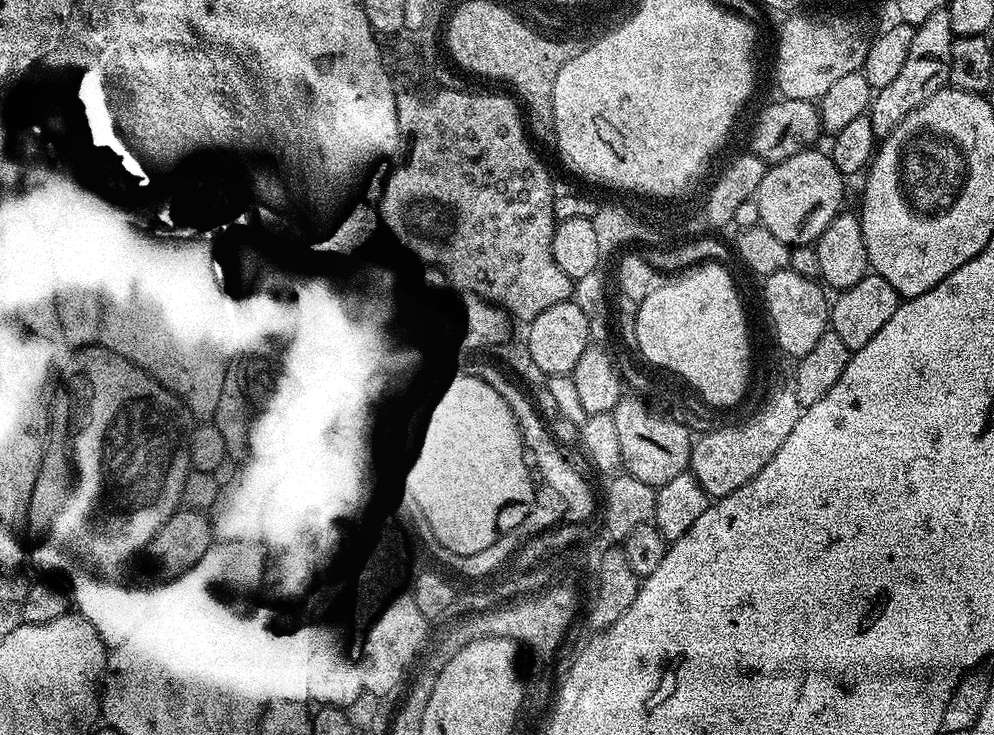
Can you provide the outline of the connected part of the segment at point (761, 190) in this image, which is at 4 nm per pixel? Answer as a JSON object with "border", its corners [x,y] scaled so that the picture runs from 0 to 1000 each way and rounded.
{"border":[[[815,200],[810,207],[804,207],[787,220],[776,224],[770,233],[759,268],[763,275],[763,291],[767,309],[775,313],[775,318],[779,318],[779,324],[783,324],[788,332],[794,335],[820,333],[821,328],[825,325],[825,320],[847,287],[845,276],[849,272],[851,241],[843,231],[843,226],[839,226],[837,214],[832,205],[821,205],[820,200]]]}

